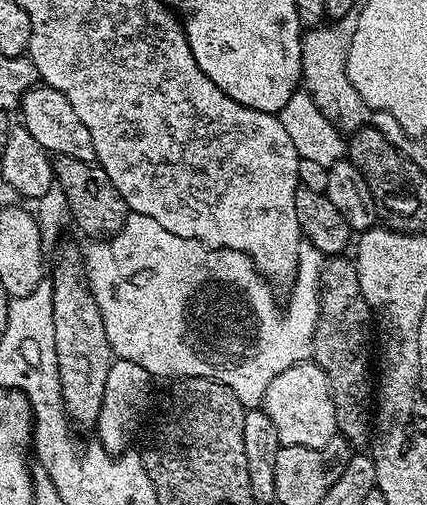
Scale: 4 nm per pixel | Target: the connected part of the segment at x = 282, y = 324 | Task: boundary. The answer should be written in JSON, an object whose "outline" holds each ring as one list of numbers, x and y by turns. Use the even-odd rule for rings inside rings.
{"outline":[[128,214,126,221,123,222,123,229,110,237,100,238,91,247,91,255,85,259,85,274,87,276,87,285,90,287,93,297,97,301,97,309,101,309,101,321,105,323,105,337,111,346,112,356,128,359,141,369,147,371,148,376,155,377,160,375,166,381,184,379,185,377,205,377,225,385,241,401,244,409,255,409,262,404,265,389,269,389,269,381,277,377,277,373,285,373,289,365,306,363,311,359,311,342,315,325,319,320,319,268,321,266,321,256,317,249,309,245,300,246,299,249,299,273,297,284,299,288,295,291,295,303,287,307,284,315,279,315,275,308,275,299,271,296,272,288,261,278,259,270,253,265,253,261,245,253,234,251,228,247,206,247,201,241,196,239,186,239,177,237,177,233,169,233,162,225,157,225,153,217,144,215]]}

